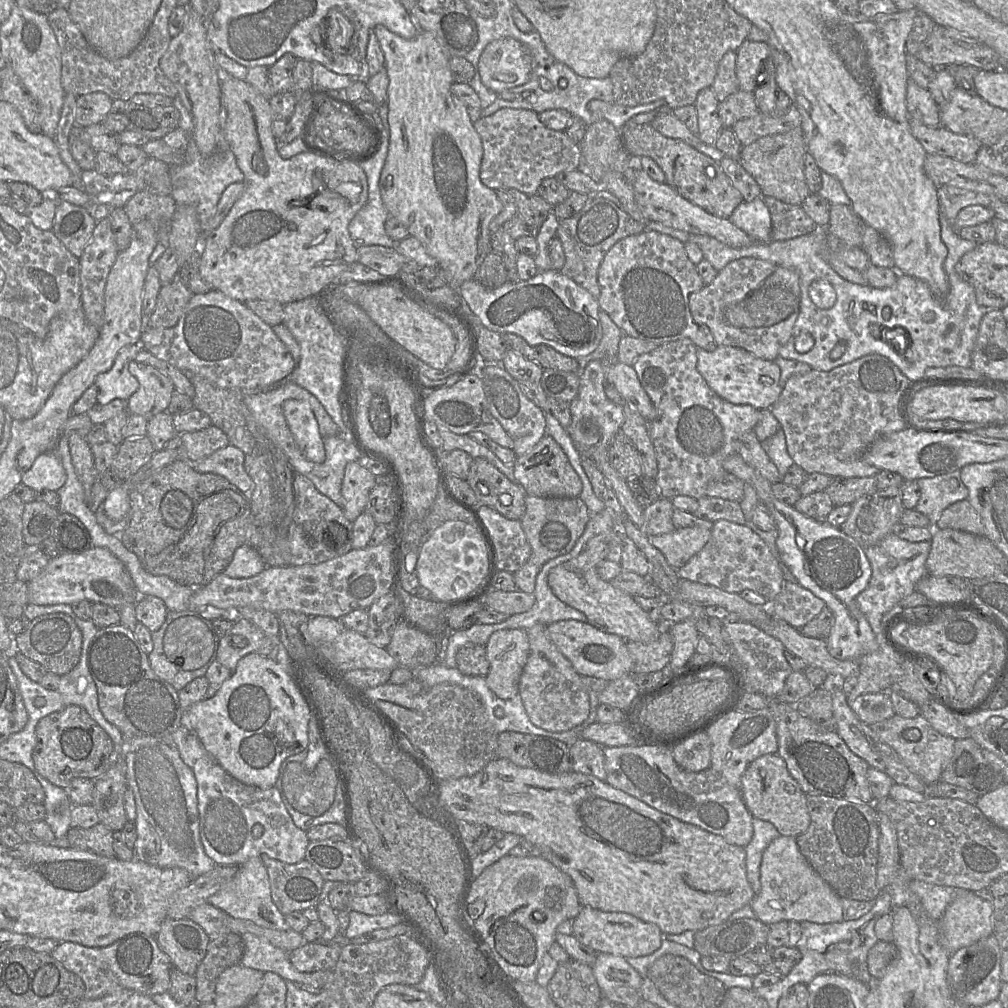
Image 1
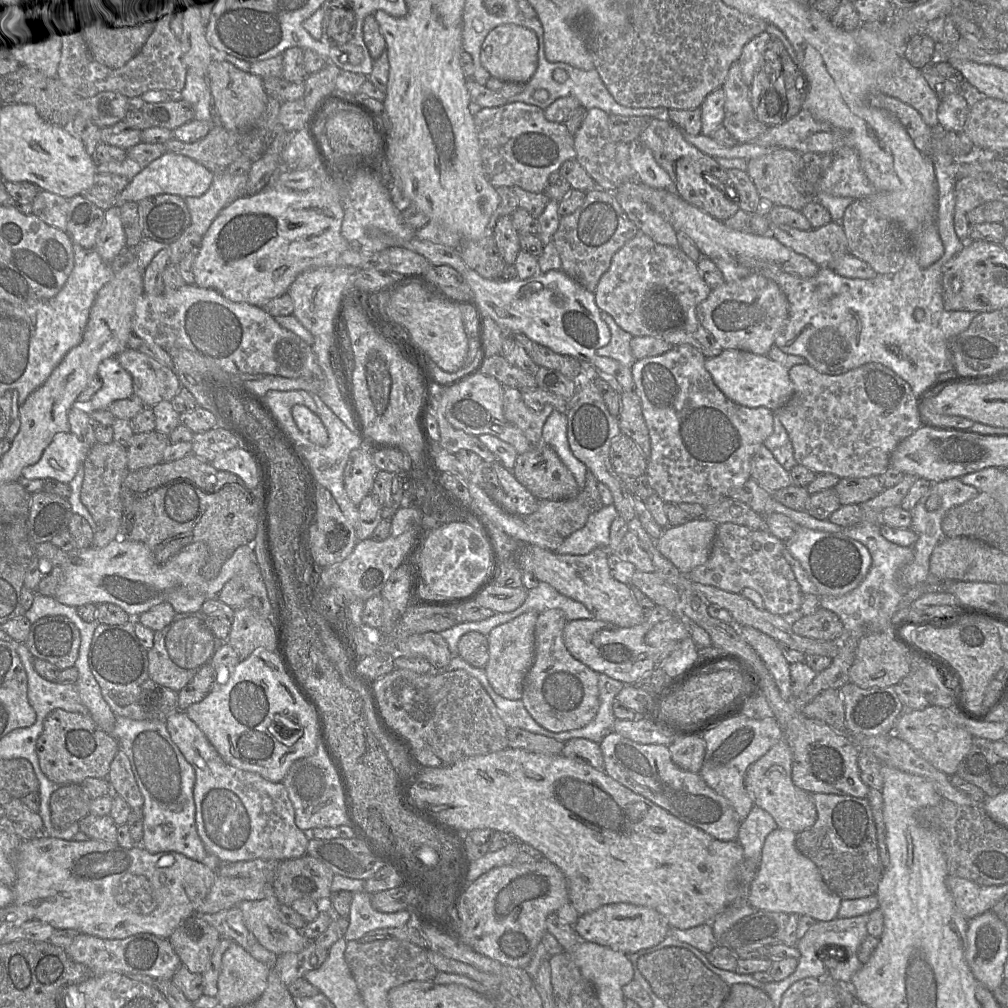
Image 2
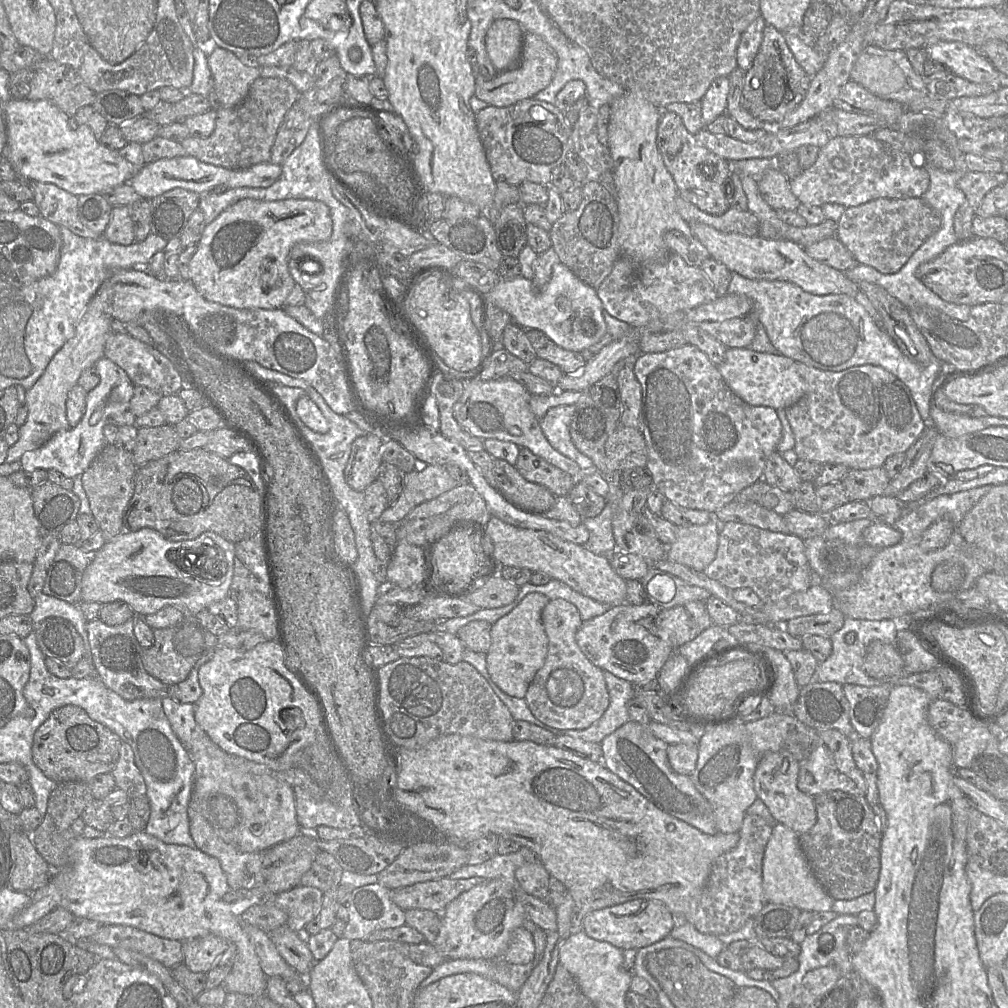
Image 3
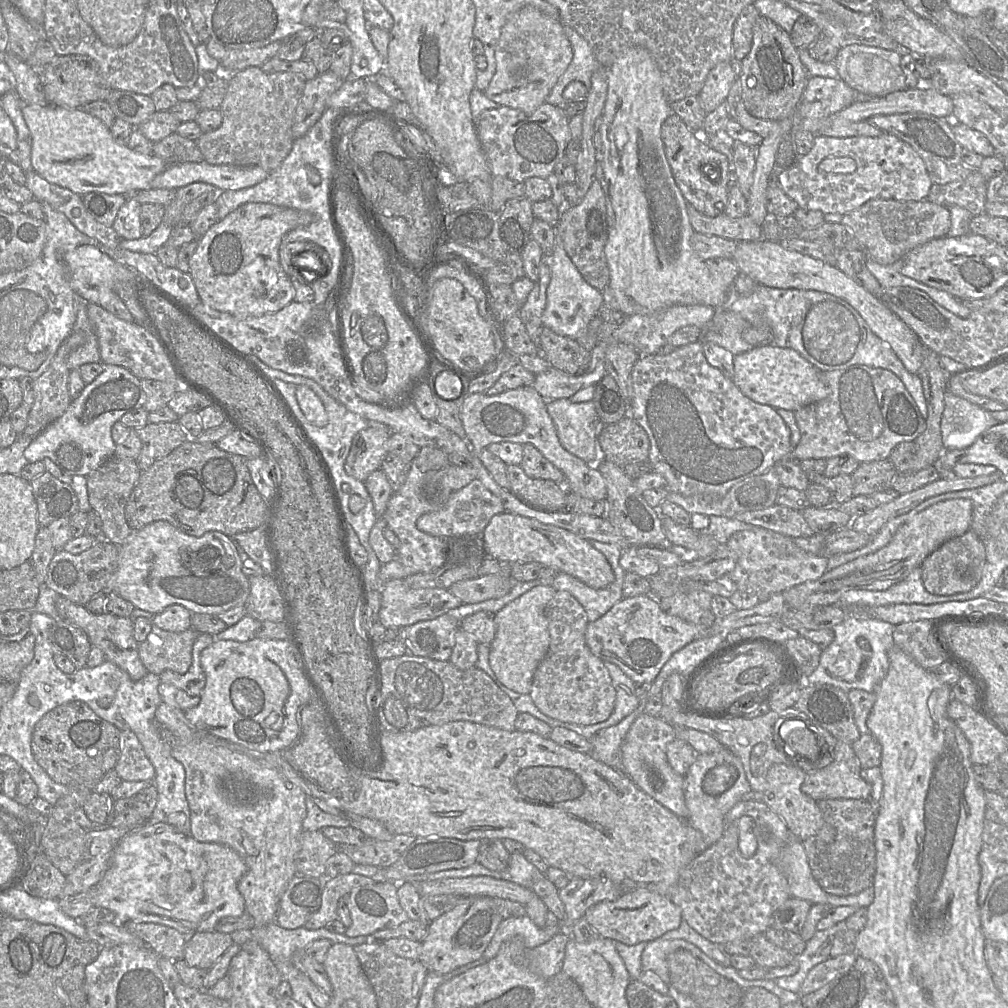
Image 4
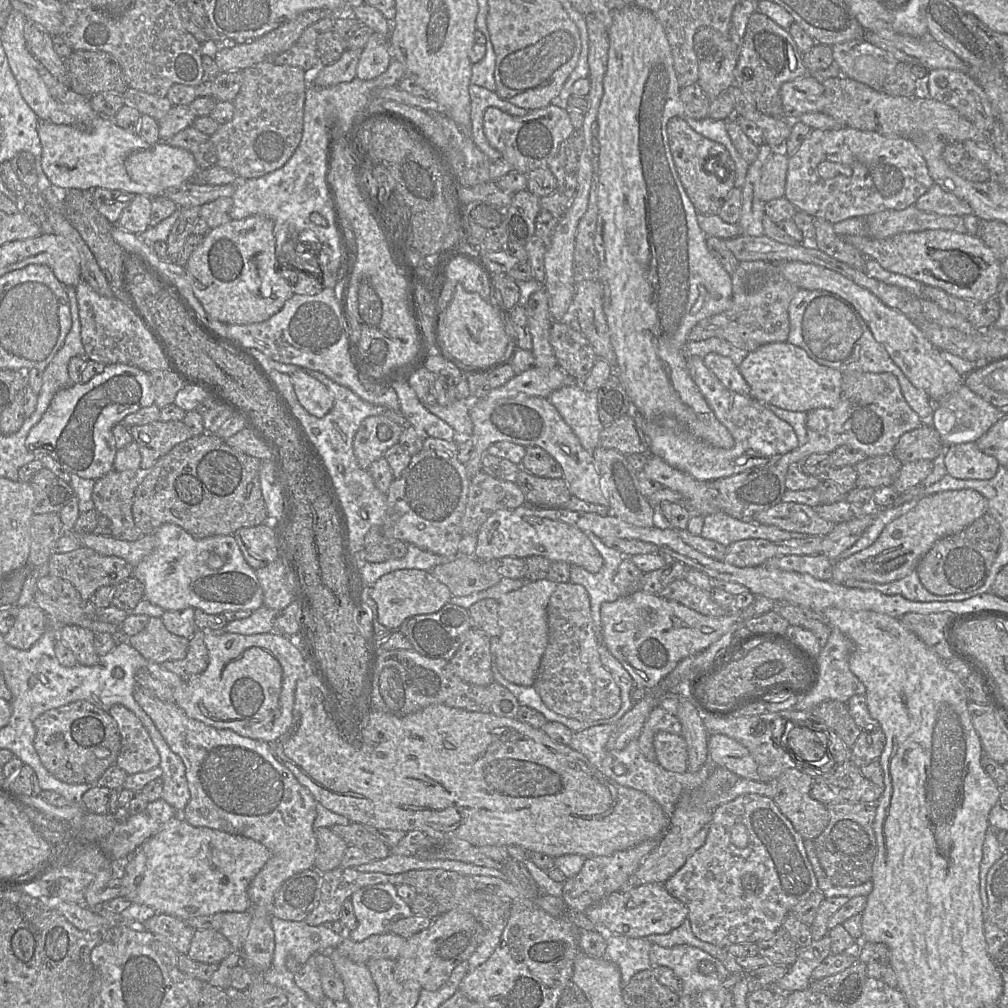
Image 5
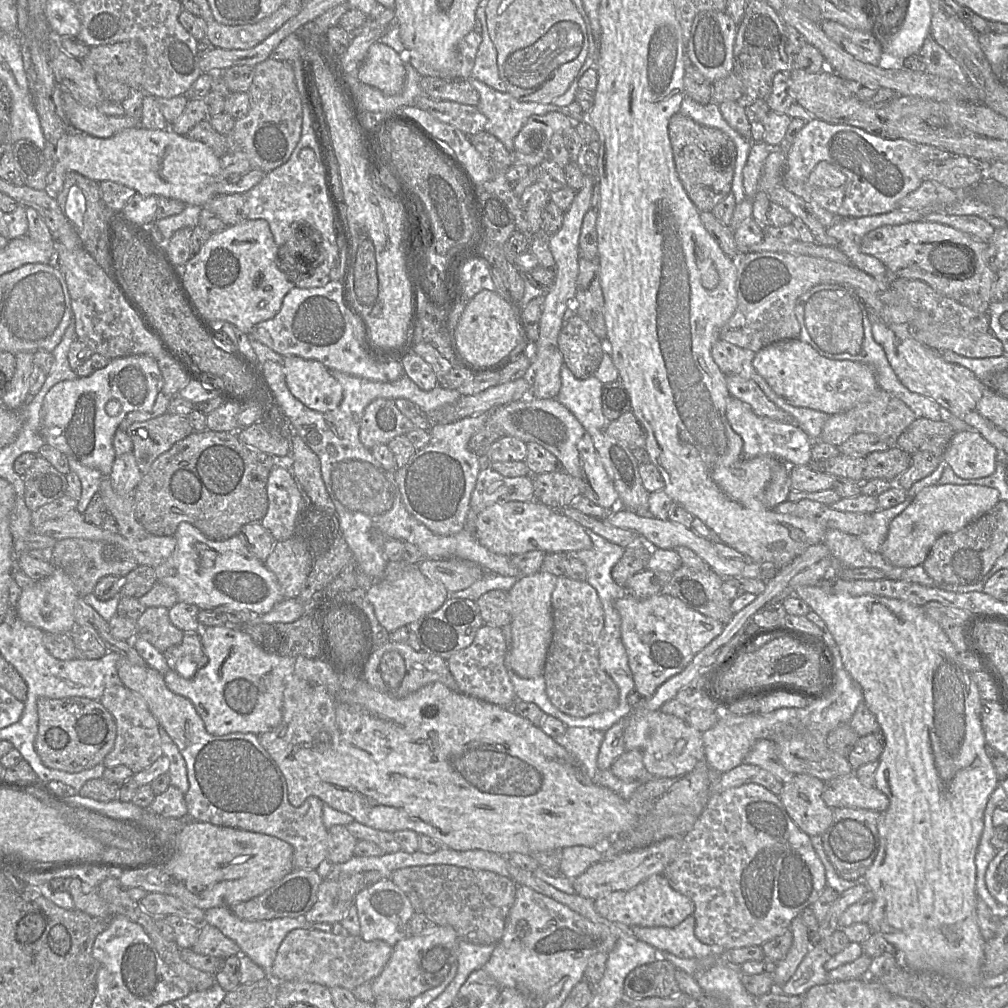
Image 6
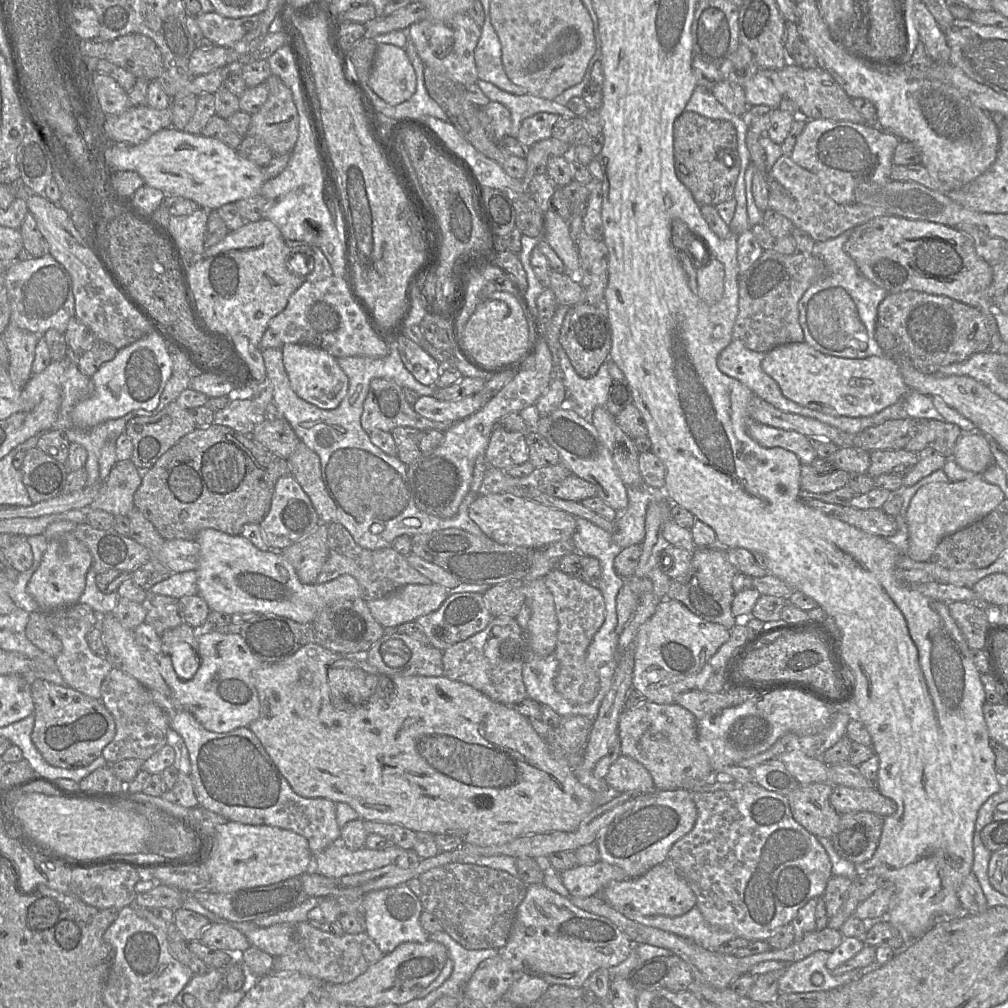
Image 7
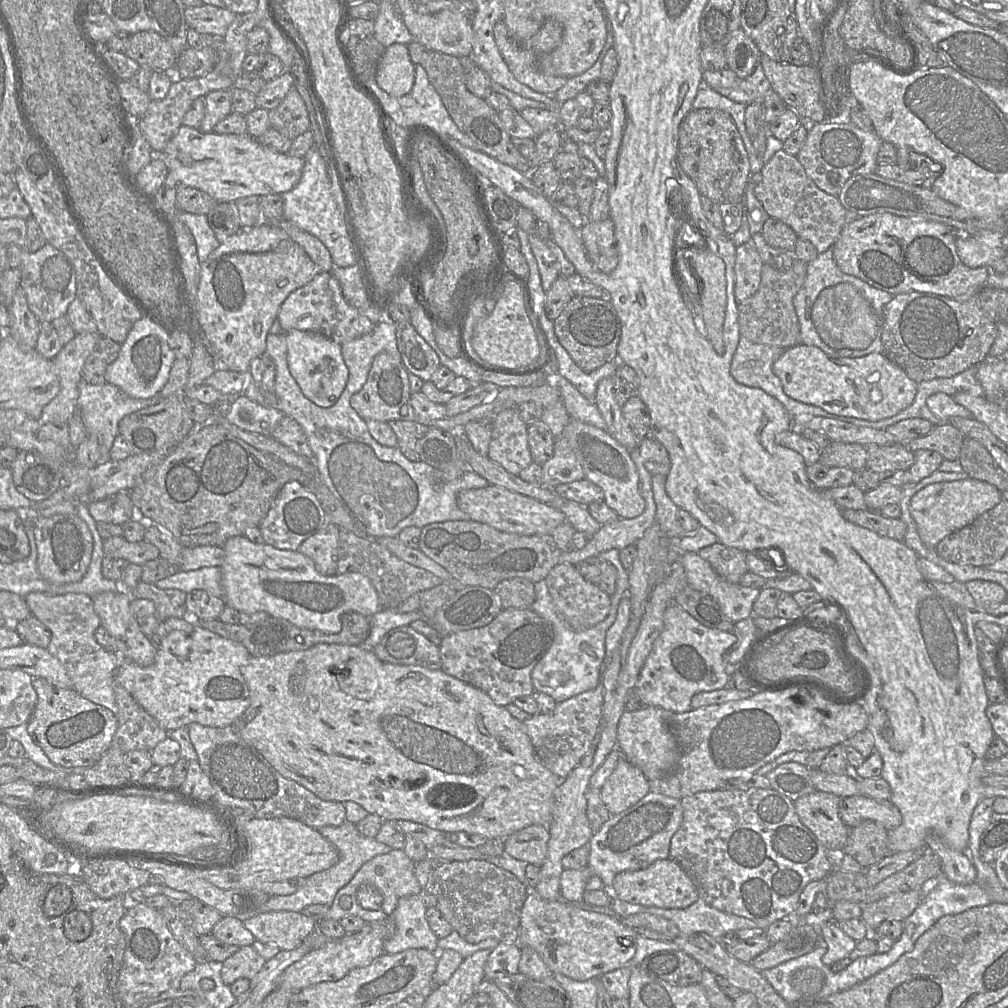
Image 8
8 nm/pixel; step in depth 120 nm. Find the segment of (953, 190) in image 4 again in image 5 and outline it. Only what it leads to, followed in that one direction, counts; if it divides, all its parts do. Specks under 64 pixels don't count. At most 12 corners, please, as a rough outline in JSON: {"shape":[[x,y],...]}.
{"shape":[[933,184],[915,202],[924,212],[945,216],[973,214],[970,205]]}

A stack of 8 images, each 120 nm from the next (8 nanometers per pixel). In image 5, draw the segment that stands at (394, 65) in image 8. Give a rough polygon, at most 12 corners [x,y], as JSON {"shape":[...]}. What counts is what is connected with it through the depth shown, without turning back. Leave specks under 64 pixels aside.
{"shape":[[374,33],[362,50],[356,77],[377,78],[388,69],[387,39]]}

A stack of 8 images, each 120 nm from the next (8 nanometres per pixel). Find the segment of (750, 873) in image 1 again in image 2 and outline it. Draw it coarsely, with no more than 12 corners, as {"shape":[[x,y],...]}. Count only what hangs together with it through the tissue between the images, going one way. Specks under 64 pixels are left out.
{"shape":[[753,806],[740,823],[737,841],[744,858],[761,861],[767,835],[778,828]]}

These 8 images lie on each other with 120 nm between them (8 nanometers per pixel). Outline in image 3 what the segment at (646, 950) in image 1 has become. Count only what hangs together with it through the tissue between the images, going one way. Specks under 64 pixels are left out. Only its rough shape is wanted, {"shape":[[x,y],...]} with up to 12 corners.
{"shape":[[635,899],[583,920],[591,938],[640,949],[668,937],[677,917]]}

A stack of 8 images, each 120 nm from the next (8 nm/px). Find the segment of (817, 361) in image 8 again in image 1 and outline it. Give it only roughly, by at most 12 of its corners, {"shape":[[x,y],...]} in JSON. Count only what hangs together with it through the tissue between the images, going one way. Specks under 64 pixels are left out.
{"shape":[[698,348],[697,370],[735,405],[769,409],[780,367],[742,348]]}

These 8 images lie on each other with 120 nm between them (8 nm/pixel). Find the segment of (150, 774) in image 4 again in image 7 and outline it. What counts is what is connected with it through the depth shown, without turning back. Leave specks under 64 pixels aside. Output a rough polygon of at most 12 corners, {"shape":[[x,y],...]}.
{"shape":[[113,667],[100,701],[116,724],[108,764],[146,761],[167,744],[169,715]]}

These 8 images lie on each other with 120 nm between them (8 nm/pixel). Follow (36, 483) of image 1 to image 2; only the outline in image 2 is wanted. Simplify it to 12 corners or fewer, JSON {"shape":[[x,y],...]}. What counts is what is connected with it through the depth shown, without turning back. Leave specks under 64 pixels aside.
{"shape":[[71,432],[57,433],[26,479],[69,484],[91,447]]}

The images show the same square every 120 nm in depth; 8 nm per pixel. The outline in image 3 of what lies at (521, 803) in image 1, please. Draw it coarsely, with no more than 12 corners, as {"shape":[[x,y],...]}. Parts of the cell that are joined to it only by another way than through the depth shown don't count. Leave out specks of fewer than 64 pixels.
{"shape":[[443,735],[395,794],[451,842],[528,847],[585,916],[678,920],[739,832],[593,762]]}

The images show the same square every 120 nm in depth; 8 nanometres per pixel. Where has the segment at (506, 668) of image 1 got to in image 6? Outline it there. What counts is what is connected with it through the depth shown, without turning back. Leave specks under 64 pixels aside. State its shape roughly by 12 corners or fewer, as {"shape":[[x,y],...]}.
{"shape":[[519,576],[506,667],[543,675],[557,577]]}

